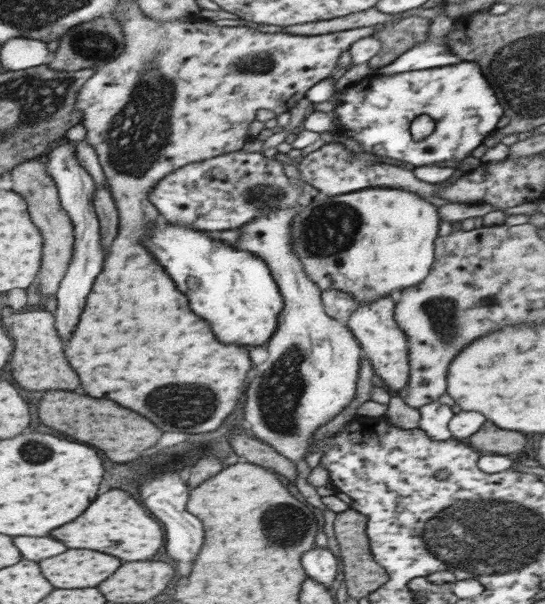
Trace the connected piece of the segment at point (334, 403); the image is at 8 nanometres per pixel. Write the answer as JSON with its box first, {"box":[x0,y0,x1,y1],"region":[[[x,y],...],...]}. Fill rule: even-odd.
{"box":[233,205,362,463],"region":[[[298,205],[249,220],[248,223],[236,228],[239,237],[233,244],[236,249],[251,252],[268,265],[285,304],[279,314],[276,333],[270,336],[265,346],[268,359],[256,368],[256,376],[248,380],[248,392],[244,398],[245,407],[242,414],[244,423],[250,427],[256,438],[272,445],[282,456],[295,463],[304,456],[316,430],[340,414],[352,402],[356,394],[362,356],[361,346],[347,325],[326,314],[321,299],[321,288],[309,279],[303,262],[293,249],[291,224],[300,210],[301,207]]]}

